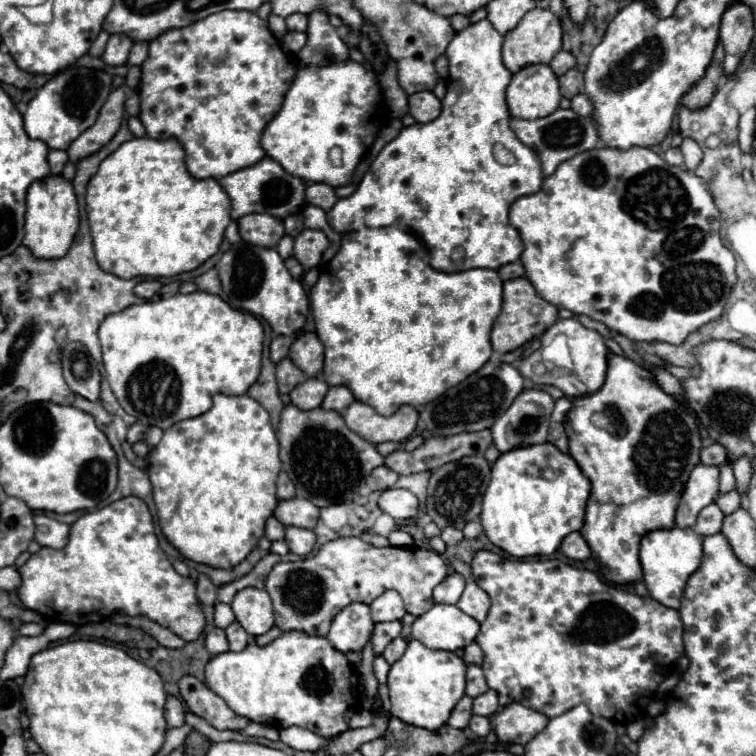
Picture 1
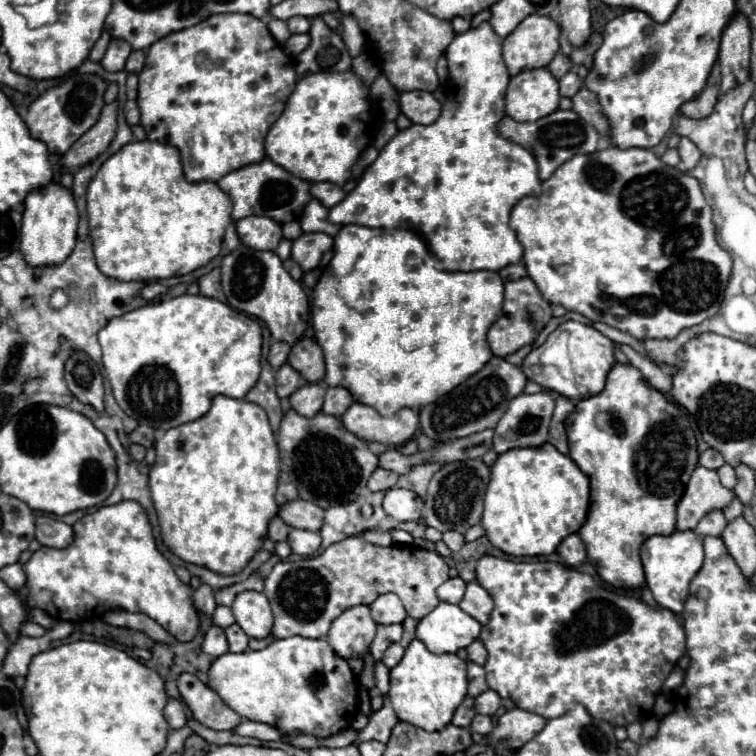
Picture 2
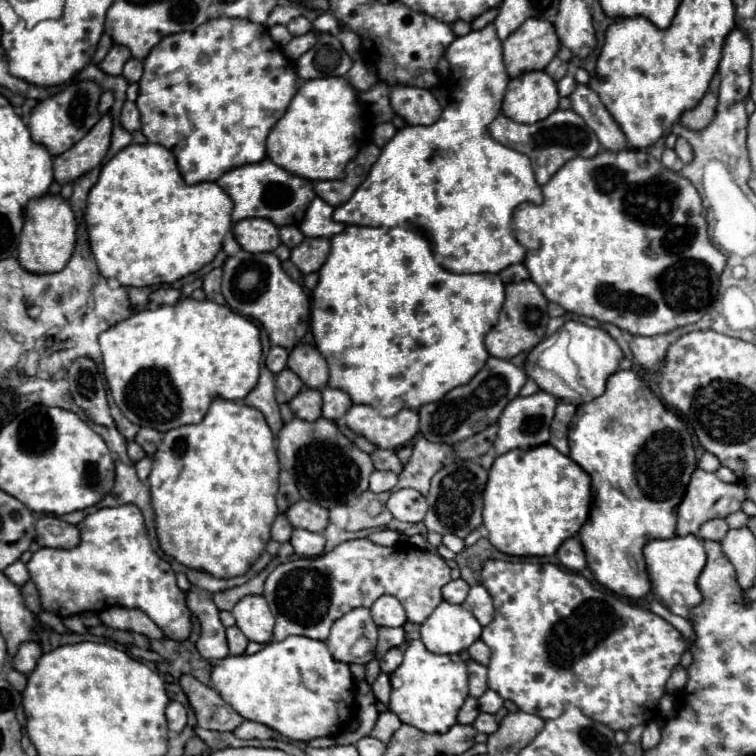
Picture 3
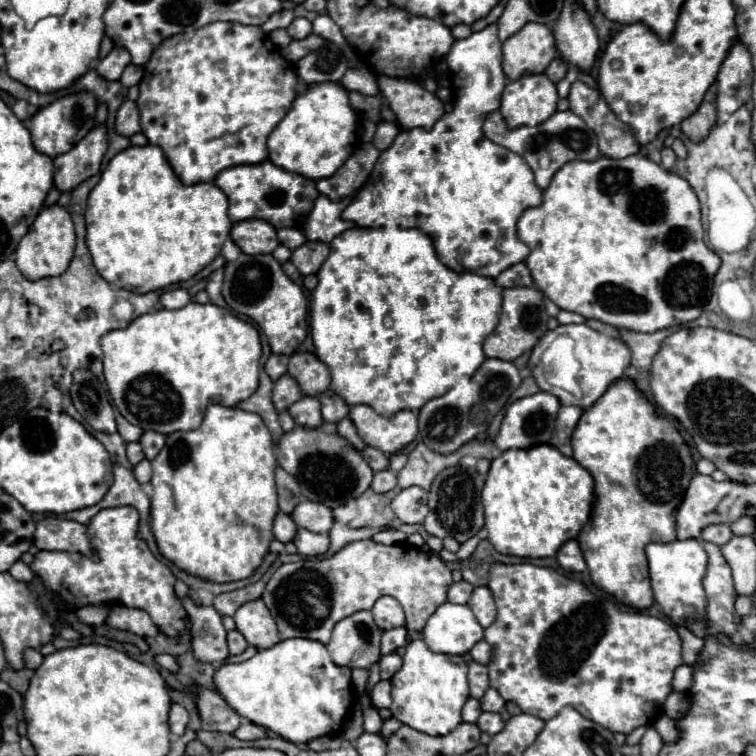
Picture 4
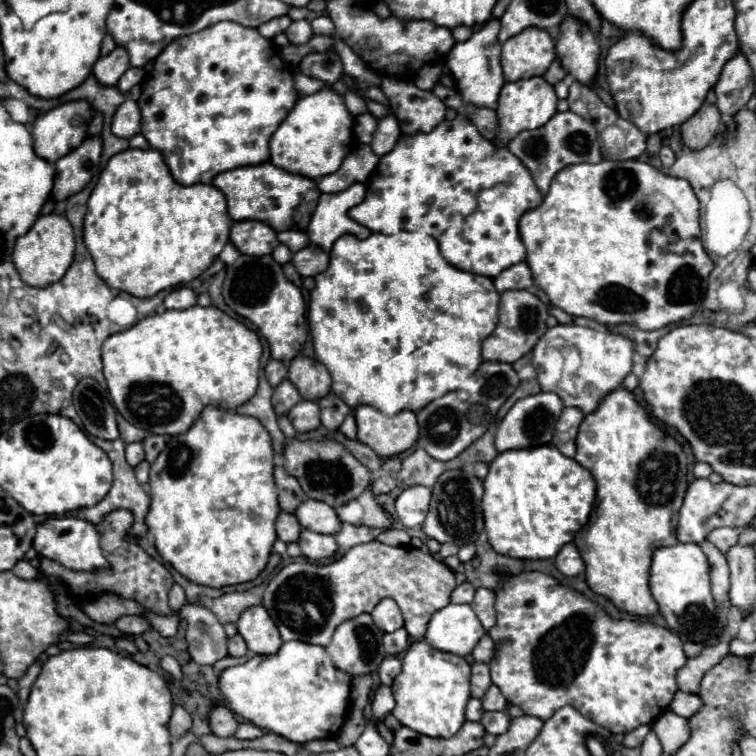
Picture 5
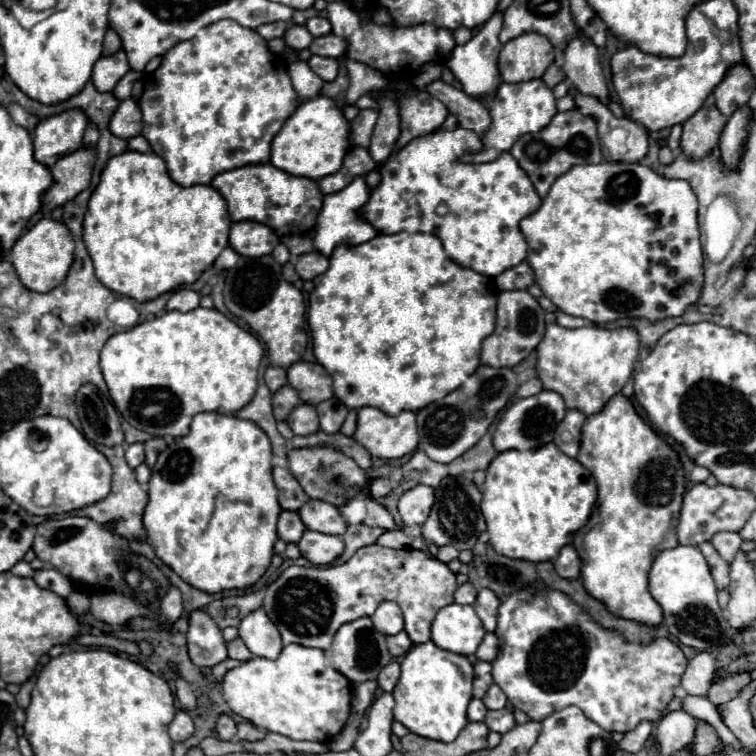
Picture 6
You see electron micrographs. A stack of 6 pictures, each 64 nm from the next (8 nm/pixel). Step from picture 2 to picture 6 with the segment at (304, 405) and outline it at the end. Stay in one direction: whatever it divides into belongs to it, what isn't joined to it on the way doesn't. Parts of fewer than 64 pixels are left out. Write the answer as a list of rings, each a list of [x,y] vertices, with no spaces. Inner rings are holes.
[[[300,404],[288,418],[288,424],[296,436],[308,436],[318,432],[318,414],[314,406]]]

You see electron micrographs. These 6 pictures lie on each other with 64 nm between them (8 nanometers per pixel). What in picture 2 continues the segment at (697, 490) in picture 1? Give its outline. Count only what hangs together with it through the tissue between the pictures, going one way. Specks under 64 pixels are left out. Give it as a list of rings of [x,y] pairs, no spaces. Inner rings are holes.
[[[698,466],[692,472],[686,492],[678,504],[676,530],[694,530],[708,512],[728,508],[734,498],[734,490],[728,490],[720,484],[716,470]]]

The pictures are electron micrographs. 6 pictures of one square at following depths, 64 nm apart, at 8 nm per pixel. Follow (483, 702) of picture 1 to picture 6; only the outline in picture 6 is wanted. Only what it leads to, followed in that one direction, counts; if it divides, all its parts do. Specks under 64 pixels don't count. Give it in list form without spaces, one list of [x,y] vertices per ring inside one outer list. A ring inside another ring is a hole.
[[[492,684],[490,686],[490,690],[486,692],[486,696],[482,698],[482,702],[486,704],[486,708],[490,708],[490,710],[500,710],[500,708],[506,708],[506,694],[500,690],[500,686],[496,686],[496,684]]]

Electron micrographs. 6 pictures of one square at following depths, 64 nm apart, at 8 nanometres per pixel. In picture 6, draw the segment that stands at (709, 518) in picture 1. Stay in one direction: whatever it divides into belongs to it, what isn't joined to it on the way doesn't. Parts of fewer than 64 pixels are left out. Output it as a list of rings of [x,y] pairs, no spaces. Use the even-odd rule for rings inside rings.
[[[720,532],[710,542],[728,564],[734,562],[734,558],[740,552],[740,546],[742,546],[742,538],[736,532]]]

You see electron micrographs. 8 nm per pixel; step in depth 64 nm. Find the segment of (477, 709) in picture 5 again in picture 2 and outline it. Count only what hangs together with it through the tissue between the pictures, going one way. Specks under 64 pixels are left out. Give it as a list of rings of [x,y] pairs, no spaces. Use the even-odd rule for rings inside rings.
[[[466,696],[464,700],[462,700],[462,704],[458,706],[458,710],[456,710],[456,714],[454,714],[454,718],[452,718],[452,724],[456,724],[456,726],[470,726],[472,724],[472,718],[476,716],[476,710],[474,710],[474,700],[470,698],[470,696]]]

